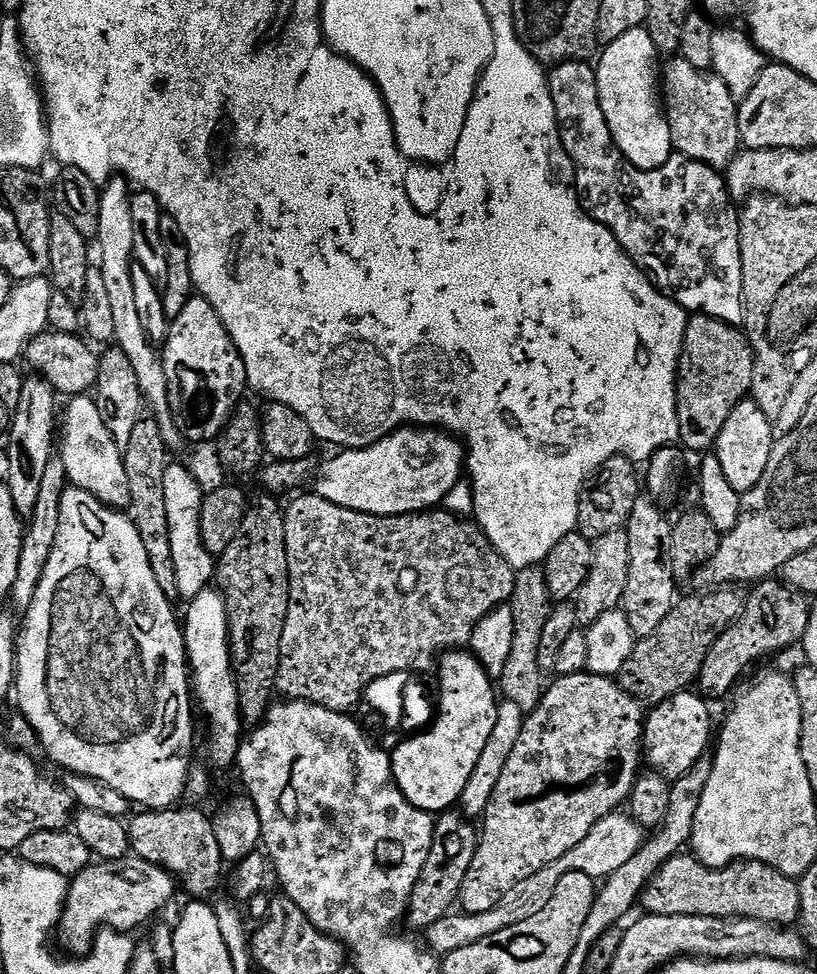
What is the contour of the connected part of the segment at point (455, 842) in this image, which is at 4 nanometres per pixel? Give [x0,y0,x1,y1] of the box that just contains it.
[406,810,478,926]

